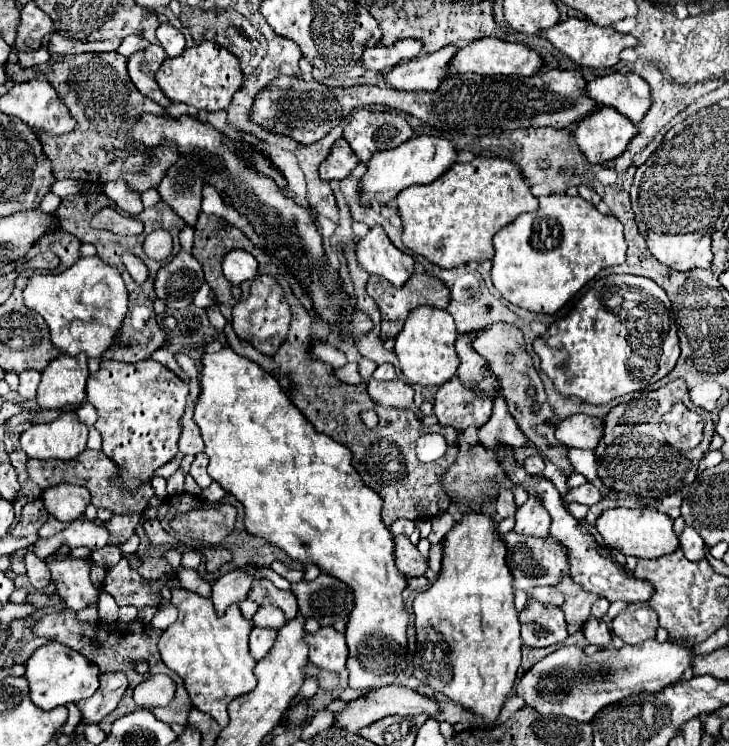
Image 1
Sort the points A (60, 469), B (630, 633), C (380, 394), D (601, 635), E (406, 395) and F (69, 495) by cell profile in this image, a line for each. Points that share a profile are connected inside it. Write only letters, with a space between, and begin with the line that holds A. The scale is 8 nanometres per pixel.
A
B
C E
D
F

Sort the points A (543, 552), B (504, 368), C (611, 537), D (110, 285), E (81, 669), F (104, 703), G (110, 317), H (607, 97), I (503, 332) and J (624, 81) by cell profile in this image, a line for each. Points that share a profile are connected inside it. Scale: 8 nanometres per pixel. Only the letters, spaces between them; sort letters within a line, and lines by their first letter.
A
B I
C
D G
E
F
H J

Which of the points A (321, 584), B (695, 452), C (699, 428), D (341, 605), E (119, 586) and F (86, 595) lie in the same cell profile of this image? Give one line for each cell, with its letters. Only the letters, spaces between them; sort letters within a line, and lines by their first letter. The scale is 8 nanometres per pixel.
A D
B C
E
F

